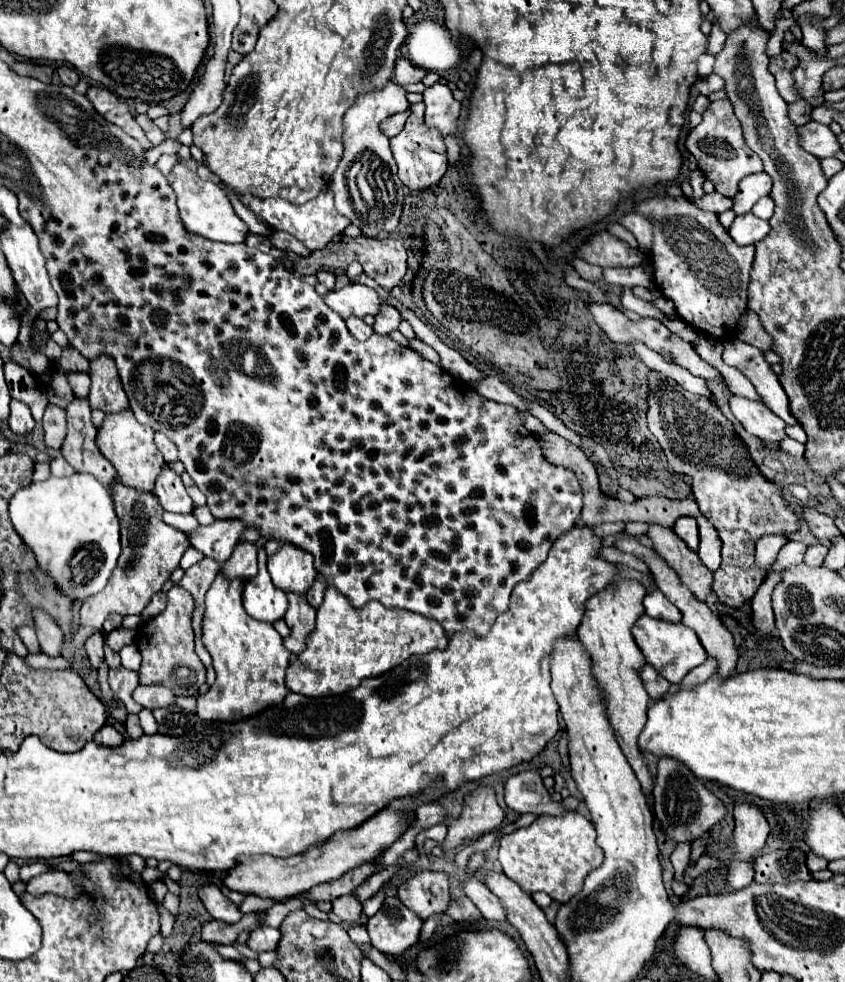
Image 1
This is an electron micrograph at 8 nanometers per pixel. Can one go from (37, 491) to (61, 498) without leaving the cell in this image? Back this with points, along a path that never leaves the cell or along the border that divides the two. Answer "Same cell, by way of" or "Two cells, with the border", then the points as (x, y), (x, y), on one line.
Same cell, by way of (49, 500)

